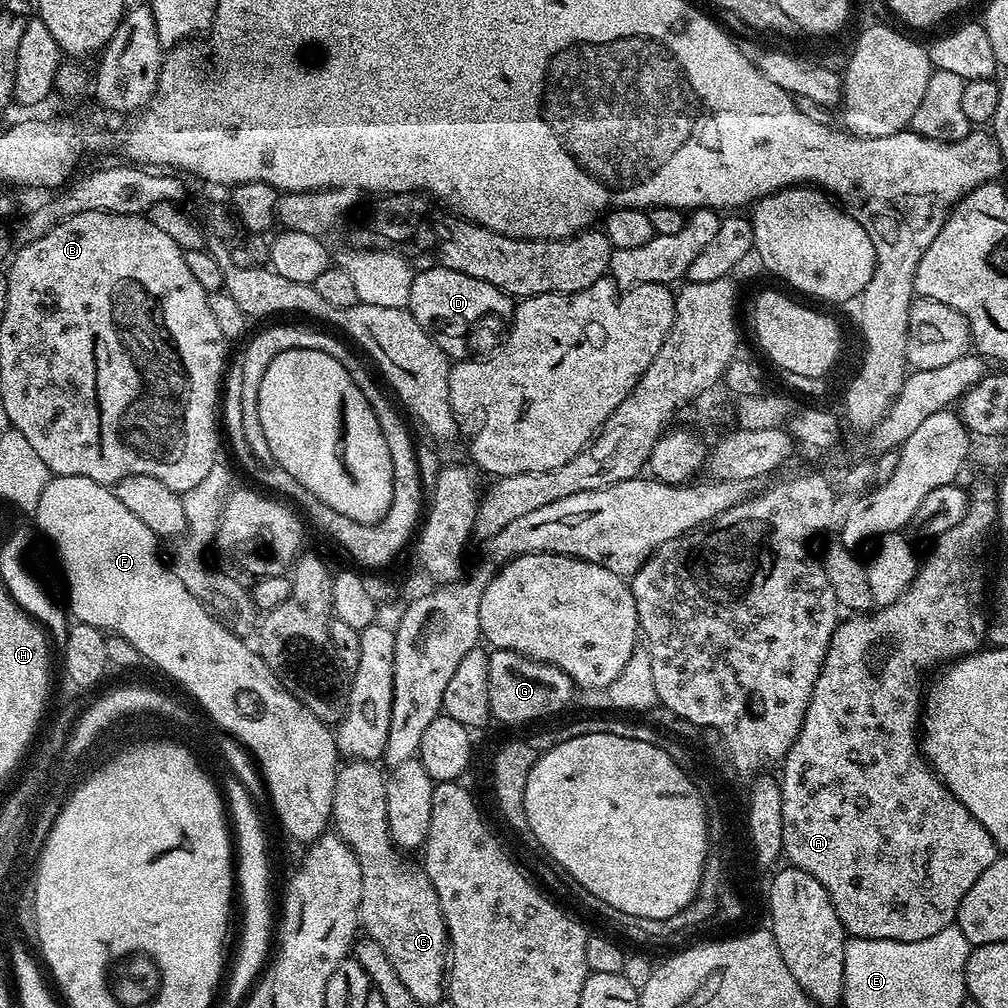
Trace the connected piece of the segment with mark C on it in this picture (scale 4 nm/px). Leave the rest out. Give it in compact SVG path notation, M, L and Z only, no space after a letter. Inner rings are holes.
M349 759L339 765L334 786L332 820L335 831L354 850L358 866L362 870L362 902L360 903L360 924L366 931L367 939L378 942L390 958L390 966L402 978L406 990L418 998L422 1006L436 1004L446 996L446 977L450 967L450 941L448 927L438 902L438 894L419 863L407 864L401 849L392 842L388 815L386 814L386 772L379 763L370 760Z

